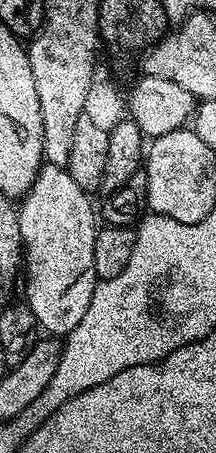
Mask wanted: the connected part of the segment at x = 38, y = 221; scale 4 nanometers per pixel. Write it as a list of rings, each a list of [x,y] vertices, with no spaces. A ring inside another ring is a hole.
[[[46,164],[17,211],[23,246],[23,273],[29,276],[25,281],[24,300],[35,315],[38,326],[49,335],[67,335],[77,326],[79,319],[87,315],[91,295],[99,280],[95,271],[95,235],[99,228],[99,217],[89,197],[87,190],[71,179],[68,168],[60,169]]]

